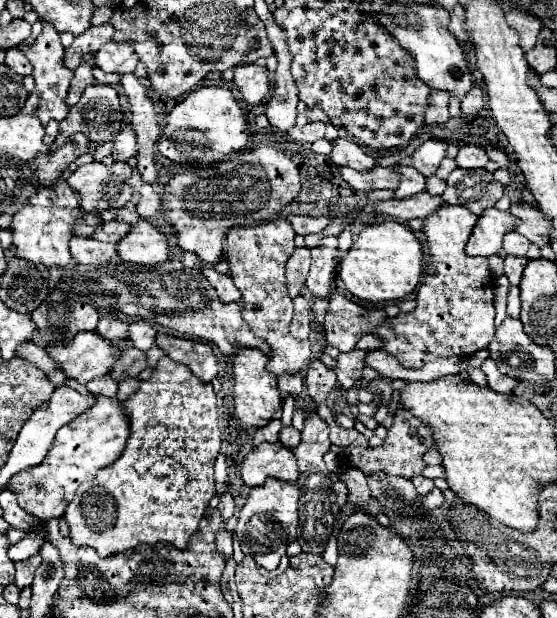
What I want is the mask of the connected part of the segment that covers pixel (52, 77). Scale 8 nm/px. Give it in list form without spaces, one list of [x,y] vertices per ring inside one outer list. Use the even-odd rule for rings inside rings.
[[[44,22],[44,30],[42,34],[36,38],[34,44],[18,44],[18,50],[22,50],[22,54],[30,60],[30,64],[34,66],[34,80],[36,80],[36,88],[34,92],[28,96],[24,112],[26,114],[34,114],[40,118],[42,126],[46,126],[50,120],[62,120],[68,114],[68,104],[66,104],[66,94],[72,82],[72,70],[68,70],[68,66],[64,66],[64,46],[60,42],[60,34],[48,24]]]

